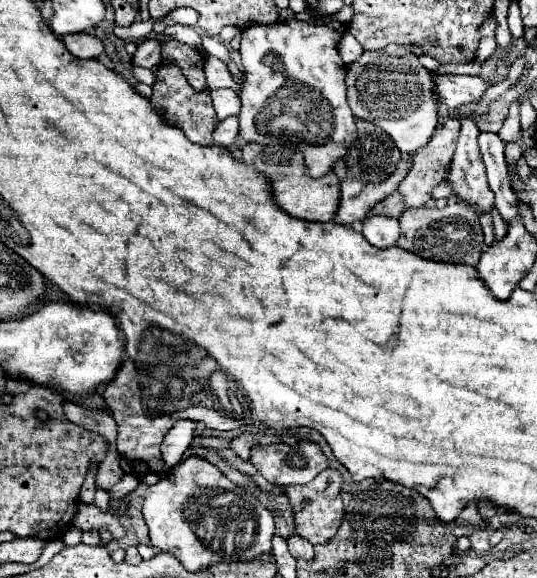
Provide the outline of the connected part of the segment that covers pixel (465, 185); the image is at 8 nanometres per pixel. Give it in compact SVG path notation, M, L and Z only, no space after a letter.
M463 119L457 149L453 153L453 159L451 159L449 171L445 175L445 181L453 187L453 195L457 199L465 201L467 205L473 205L477 213L489 213L495 207L495 195L493 195L493 191L489 189L489 183L487 183L483 157L479 153L479 145L477 145L477 135L479 135L479 129L477 129L475 121L473 119Z

